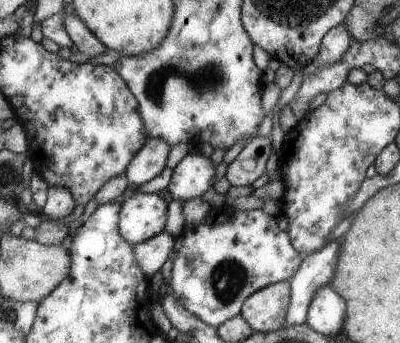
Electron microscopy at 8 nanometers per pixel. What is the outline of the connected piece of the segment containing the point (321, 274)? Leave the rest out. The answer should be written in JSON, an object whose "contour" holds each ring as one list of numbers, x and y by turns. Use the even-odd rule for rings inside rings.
{"contour":[[339,238,334,239,318,251,303,256,299,270,288,280,291,284,291,303,283,327,306,323,307,309,316,291,320,291,320,287,331,287,337,266,338,241]]}

